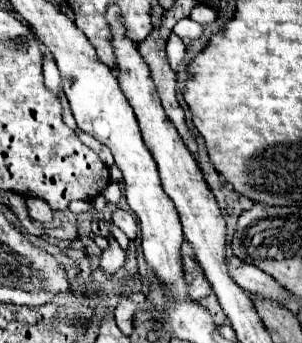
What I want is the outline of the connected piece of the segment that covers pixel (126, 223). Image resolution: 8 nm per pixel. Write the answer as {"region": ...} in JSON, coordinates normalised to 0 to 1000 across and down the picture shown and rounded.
{"region":[[[384,609],[377,621],[371,621],[371,650],[384,656],[384,662],[397,662],[417,685],[424,685],[424,697],[450,697],[450,685],[457,685],[457,650],[450,650],[450,638],[444,638],[444,627],[430,621],[430,615],[411,615],[411,609]]]}

